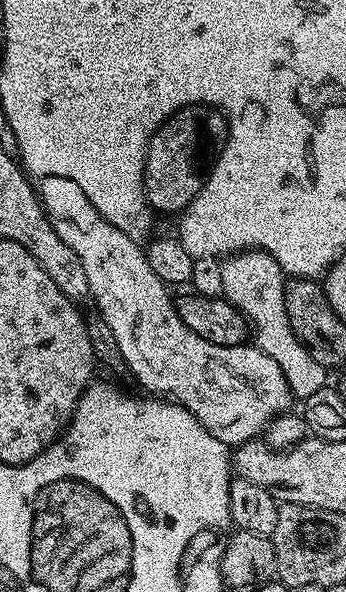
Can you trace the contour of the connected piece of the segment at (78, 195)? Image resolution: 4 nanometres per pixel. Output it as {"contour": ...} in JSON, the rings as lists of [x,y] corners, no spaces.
{"contour":[[[48,175],[40,178],[44,186],[36,186],[39,200],[46,214],[52,214],[50,219],[54,220],[60,240],[80,259],[80,266],[84,266],[84,275],[88,278],[88,286],[90,287],[89,299],[94,300],[94,304],[98,307],[97,315],[104,322],[108,322],[108,327],[112,330],[112,335],[116,338],[116,346],[120,346],[120,354],[122,355],[122,364],[130,367],[132,375],[138,379],[139,389],[145,390],[147,393],[153,394],[158,398],[169,398],[173,403],[184,406],[189,410],[206,429],[216,438],[220,438],[227,446],[237,446],[255,439],[265,429],[266,425],[274,419],[275,416],[282,415],[291,407],[292,397],[290,387],[284,378],[284,370],[280,370],[280,366],[276,364],[275,359],[268,358],[268,354],[264,354],[260,349],[251,346],[249,343],[237,344],[236,346],[216,346],[212,342],[208,342],[204,338],[200,338],[200,334],[192,334],[192,330],[188,330],[188,326],[184,326],[184,322],[180,322],[180,314],[174,309],[174,300],[170,296],[171,289],[156,274],[156,270],[152,270],[152,266],[148,266],[148,258],[145,249],[139,246],[113,221],[104,219],[99,211],[89,202],[84,195],[84,190],[77,186],[76,182],[70,178],[62,178],[59,175]]]}

